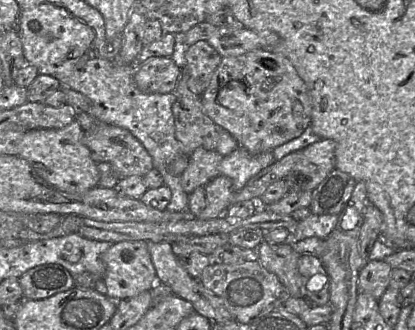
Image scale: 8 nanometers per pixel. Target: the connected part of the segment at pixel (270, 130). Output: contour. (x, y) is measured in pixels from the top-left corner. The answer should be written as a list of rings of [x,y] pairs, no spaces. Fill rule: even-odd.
[[[255,49],[239,56],[222,57],[201,95],[201,102],[204,112],[213,122],[226,129],[252,155],[273,151],[298,138],[311,121],[312,100],[306,84],[287,57],[270,50]],[[232,80],[244,85],[235,109],[218,101],[220,90]]]

